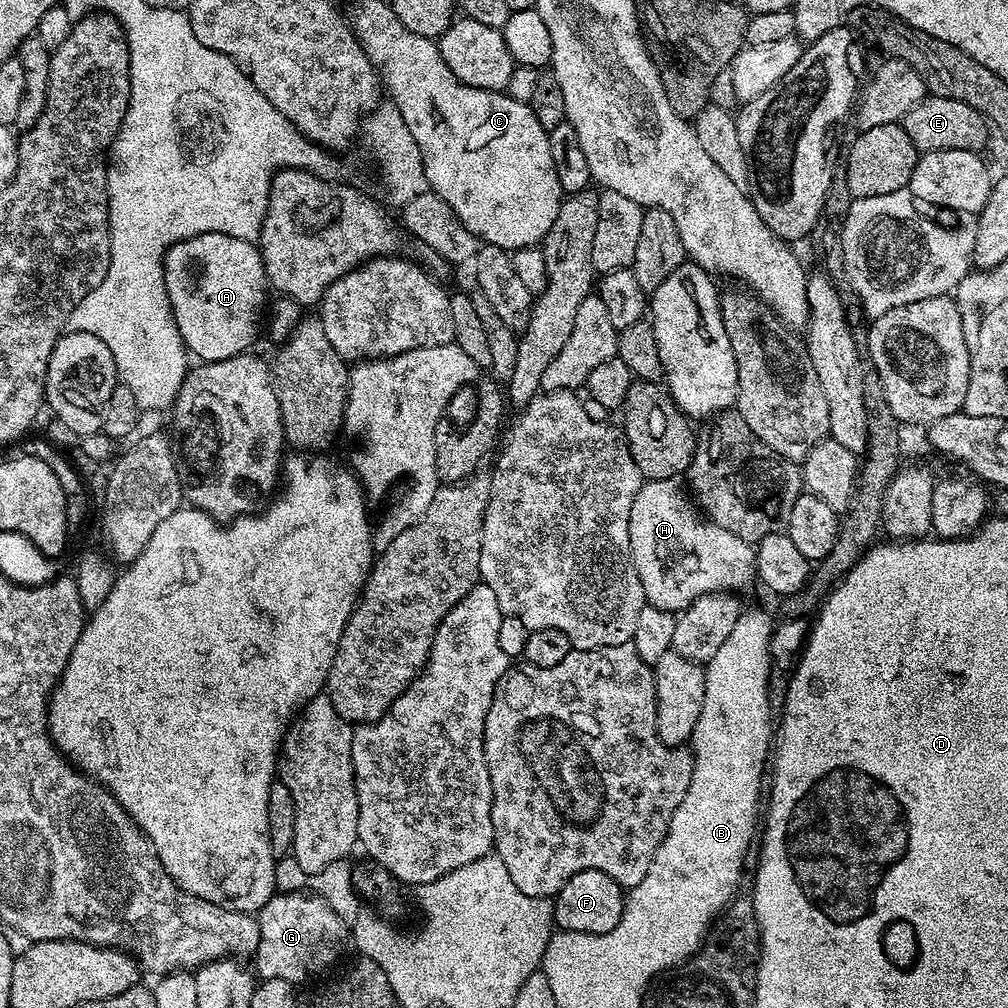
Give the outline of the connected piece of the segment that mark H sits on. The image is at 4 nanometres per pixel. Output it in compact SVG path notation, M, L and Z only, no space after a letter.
M644 480L640 485L638 494L634 498L634 506L630 506L630 550L634 558L634 570L638 570L638 578L642 582L642 590L644 591L645 601L651 607L661 608L673 614L679 614L684 609L691 606L698 598L702 598L702 594L710 594L711 592L727 592L729 594L744 594L744 591L753 583L757 583L756 575L756 549L751 544L747 544L742 538L738 538L738 534L730 534L730 530L722 530L722 526L718 526L707 516L703 515L701 509L679 488L676 480Z

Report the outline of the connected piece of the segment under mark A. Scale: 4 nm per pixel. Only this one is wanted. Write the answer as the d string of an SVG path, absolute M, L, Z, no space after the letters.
M217 232L198 234L189 240L179 240L177 244L170 245L167 254L164 256L164 281L166 282L168 297L172 299L174 311L180 322L180 333L184 339L184 346L195 359L197 356L197 361L207 362L210 360L225 360L226 358L245 355L245 353L251 349L248 347L255 342L256 331L258 331L259 328L261 331L262 328L262 316L260 320L260 311L264 308L264 288L266 289L264 263L260 257L259 247L257 247L253 241L234 238L230 234L218 234Z

